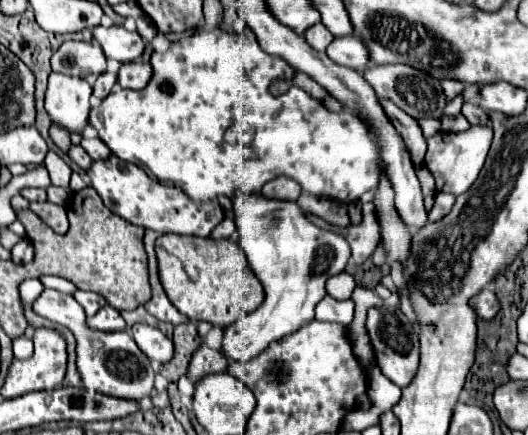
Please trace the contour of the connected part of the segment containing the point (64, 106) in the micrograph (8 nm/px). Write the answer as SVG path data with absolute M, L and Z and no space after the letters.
M50 74L46 92L46 112L54 124L64 126L70 134L82 134L88 126L92 88L82 78Z

